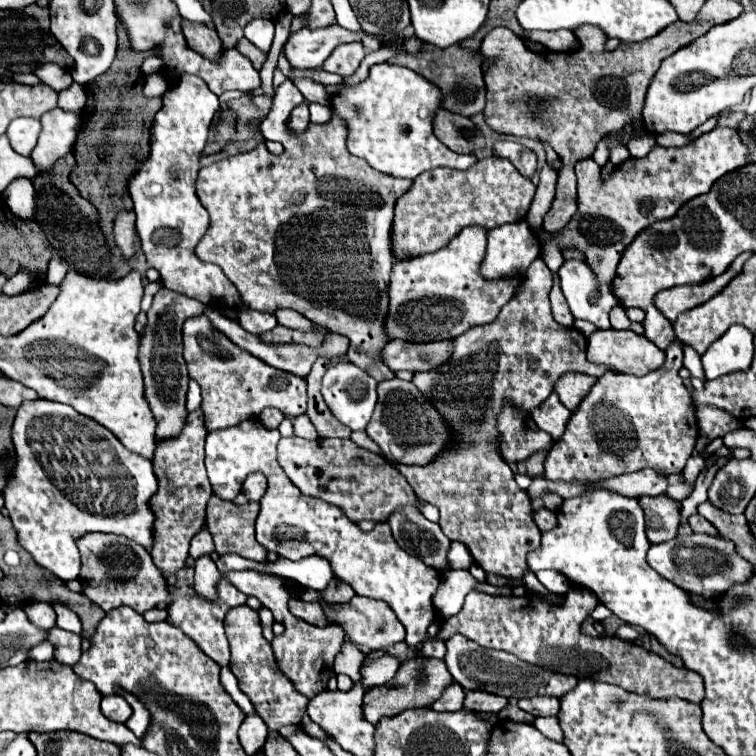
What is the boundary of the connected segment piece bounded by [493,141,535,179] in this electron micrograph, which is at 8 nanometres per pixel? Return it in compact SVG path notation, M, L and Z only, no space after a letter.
M495 141L493 143L493 155L509 159L515 165L515 169L527 179L531 179L535 173L535 153L519 143Z

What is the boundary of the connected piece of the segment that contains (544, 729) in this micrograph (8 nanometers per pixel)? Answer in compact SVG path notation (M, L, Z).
M537 717L533 725L537 725L537 729L539 729L545 737L549 737L549 739L553 739L553 741L563 741L563 731L561 731L561 727L559 727L557 717Z

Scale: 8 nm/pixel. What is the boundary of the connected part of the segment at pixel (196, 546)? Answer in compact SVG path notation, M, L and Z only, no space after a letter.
M201 529L193 539L191 539L191 549L189 555L193 559L199 559L203 555L211 555L213 553L213 537L207 529Z

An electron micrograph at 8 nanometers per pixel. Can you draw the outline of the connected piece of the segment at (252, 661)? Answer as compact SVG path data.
M247 605L231 609L225 617L225 633L231 645L231 671L239 681L239 689L251 699L255 711L261 715L265 725L271 731L279 731L279 727L285 725L299 725L309 699L305 695L299 695L293 683L279 671L271 643L261 635L259 613Z

